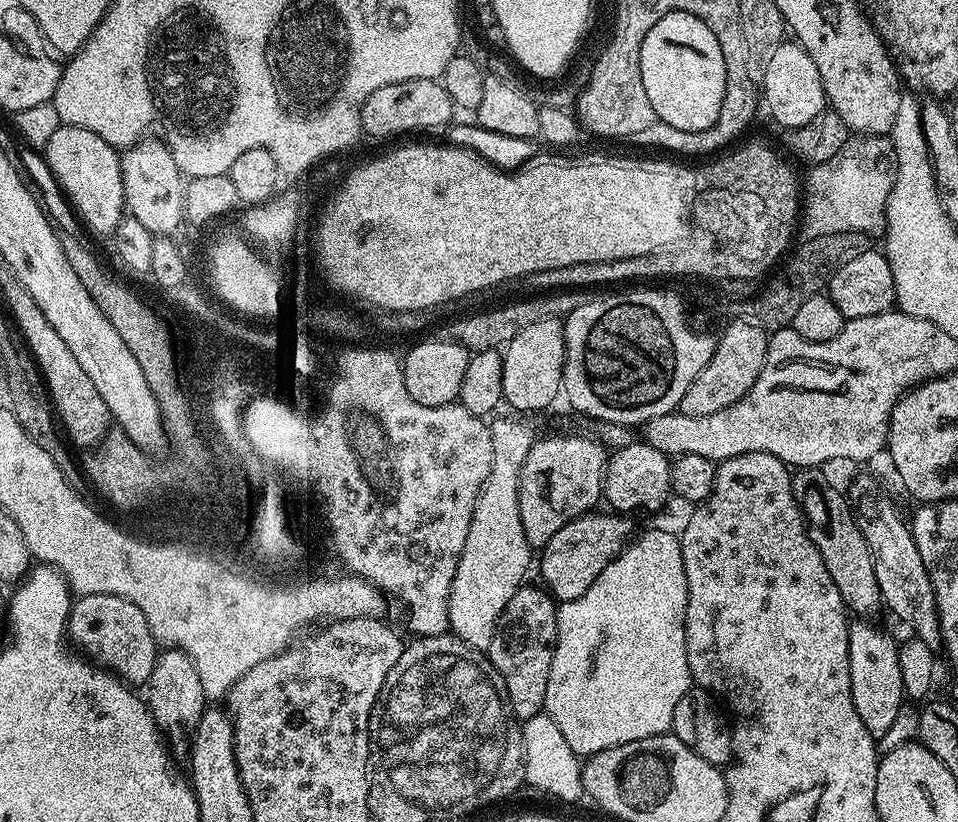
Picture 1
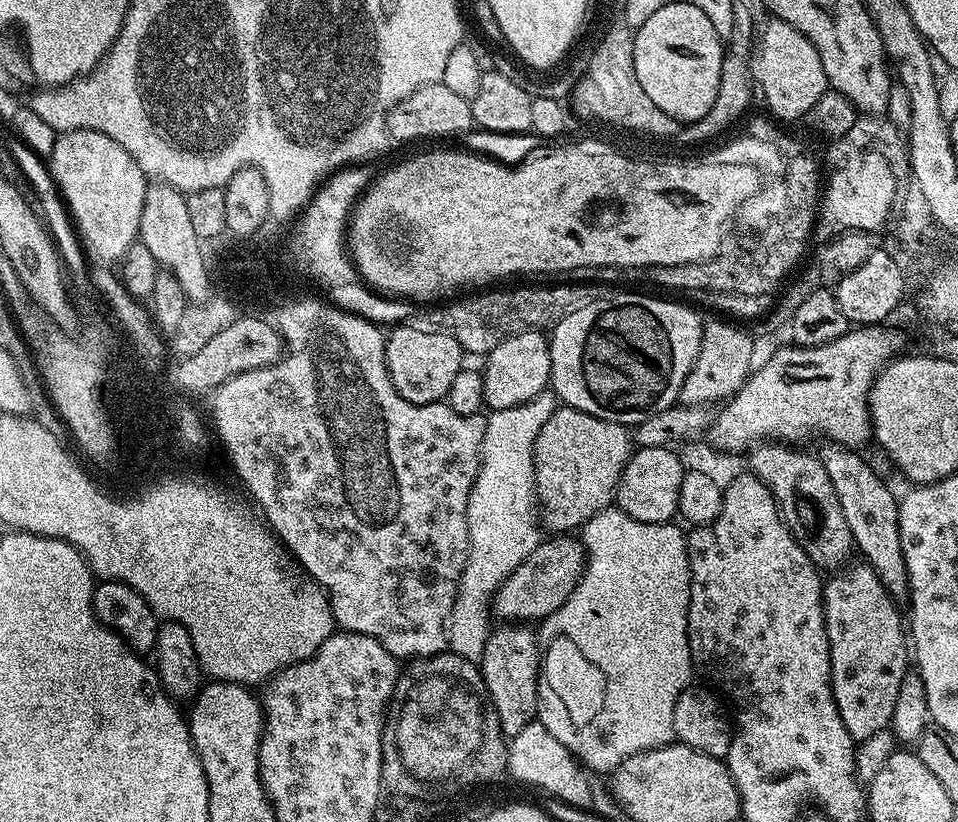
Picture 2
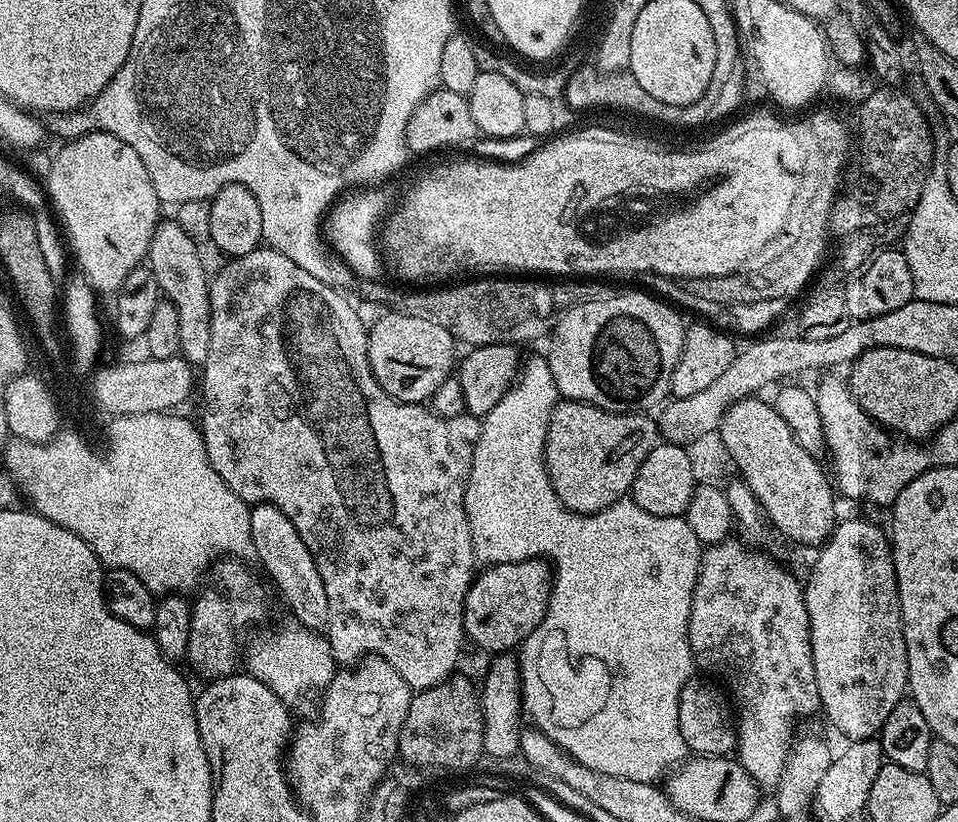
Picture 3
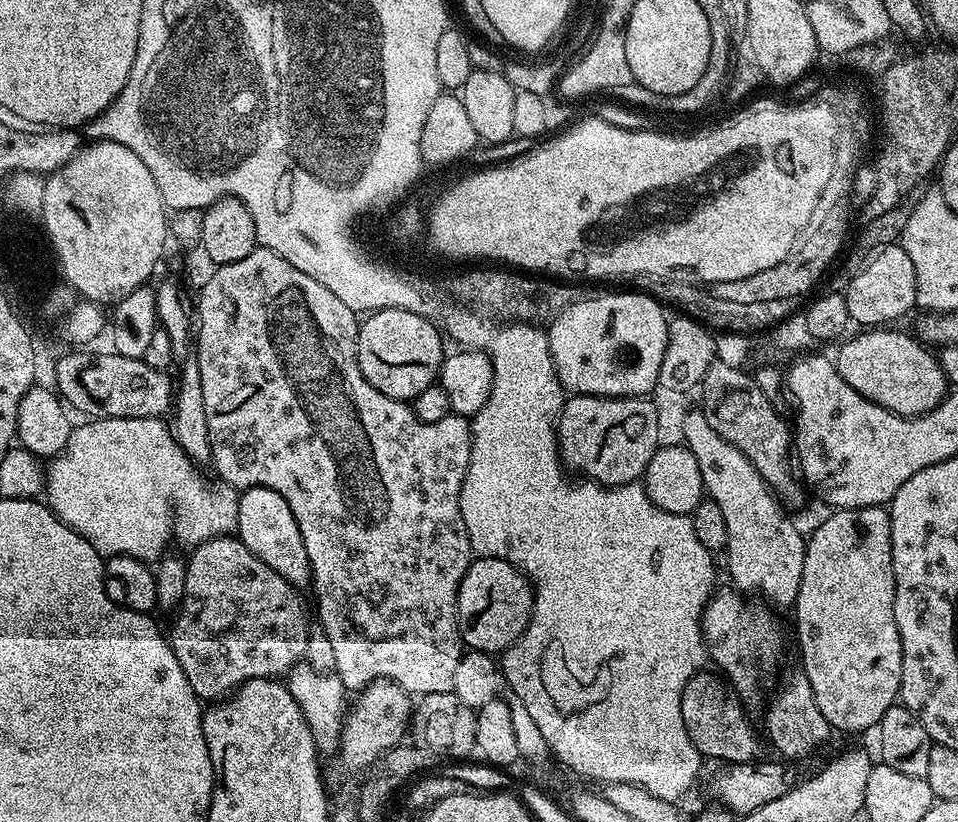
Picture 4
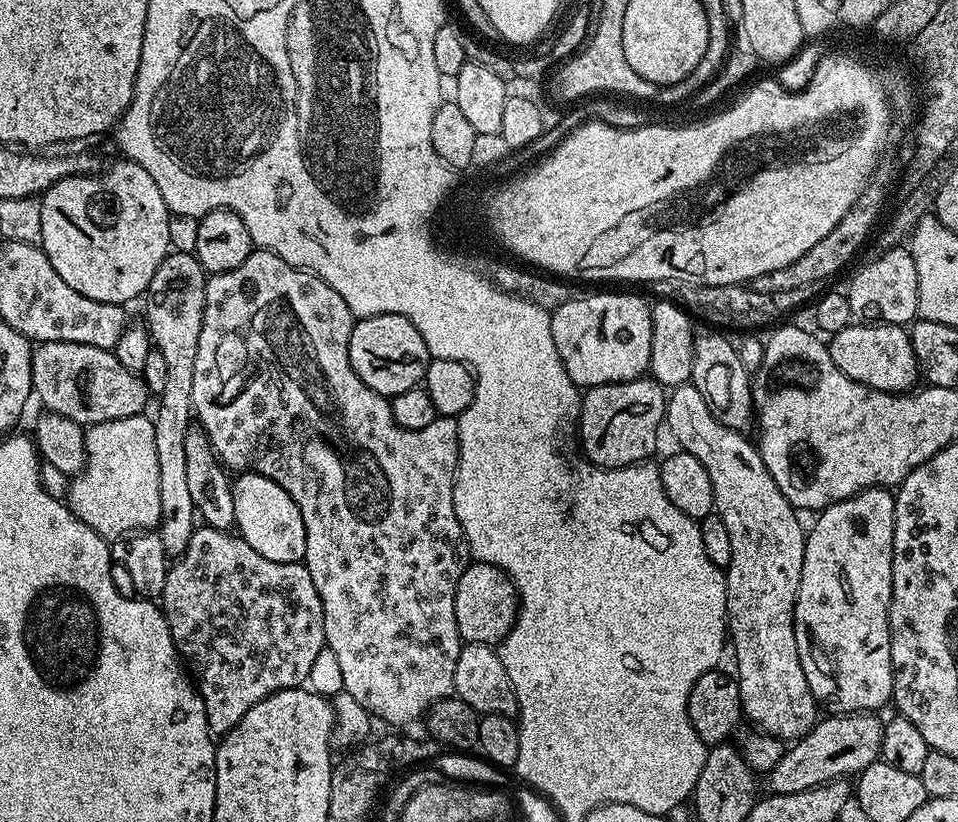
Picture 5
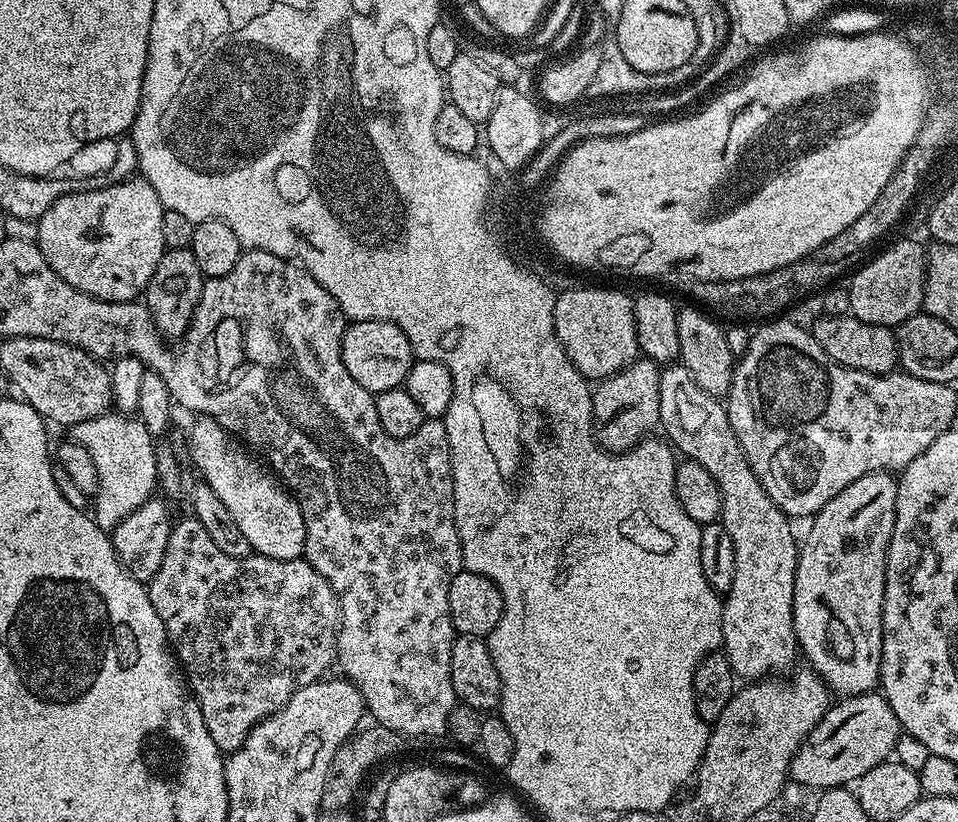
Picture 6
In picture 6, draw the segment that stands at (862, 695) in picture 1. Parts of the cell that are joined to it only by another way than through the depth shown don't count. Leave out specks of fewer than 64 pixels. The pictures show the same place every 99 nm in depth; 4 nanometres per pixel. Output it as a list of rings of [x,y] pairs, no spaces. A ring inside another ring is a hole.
[[[871,472],[858,482],[850,482],[842,494],[830,498],[822,510],[811,517],[812,529],[808,537],[803,537],[798,548],[796,558],[796,573],[794,574],[794,630],[799,651],[810,665],[813,672],[818,673],[824,679],[825,684],[833,693],[841,692],[841,697],[862,696],[865,692],[873,691],[880,682],[880,663],[882,662],[882,610],[884,609],[884,591],[886,590],[886,570],[888,569],[888,547],[890,538],[894,534],[894,518],[896,517],[896,481],[897,477],[891,472]]]

